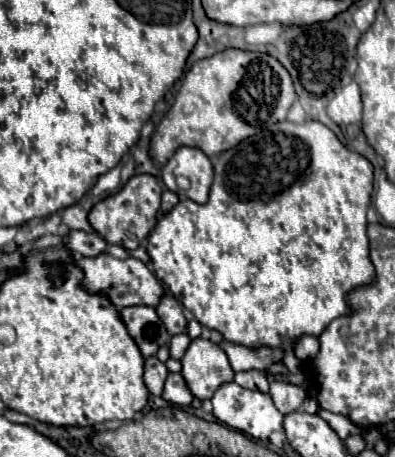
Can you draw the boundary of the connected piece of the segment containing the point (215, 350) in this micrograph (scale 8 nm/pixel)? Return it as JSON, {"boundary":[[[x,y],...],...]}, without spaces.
{"boundary":[[[193,340],[181,362],[181,374],[185,376],[189,390],[201,400],[209,400],[221,384],[233,380],[233,368],[229,366],[227,354],[211,340]]]}

